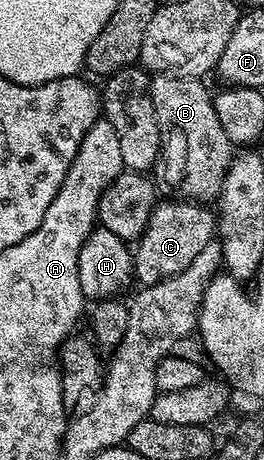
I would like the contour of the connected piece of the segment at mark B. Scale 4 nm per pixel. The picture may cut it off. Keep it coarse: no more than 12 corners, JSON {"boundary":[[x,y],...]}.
{"boundary":[[153,75],[160,162],[193,201],[235,154],[201,79]]}

